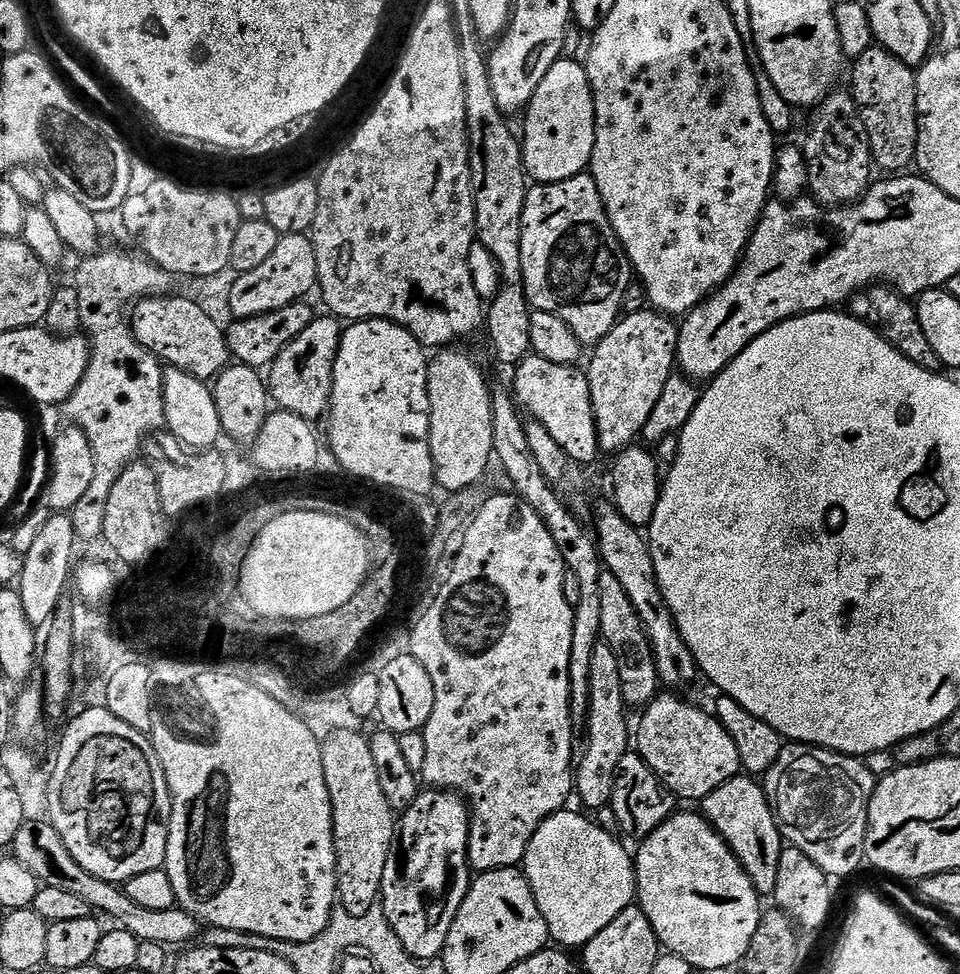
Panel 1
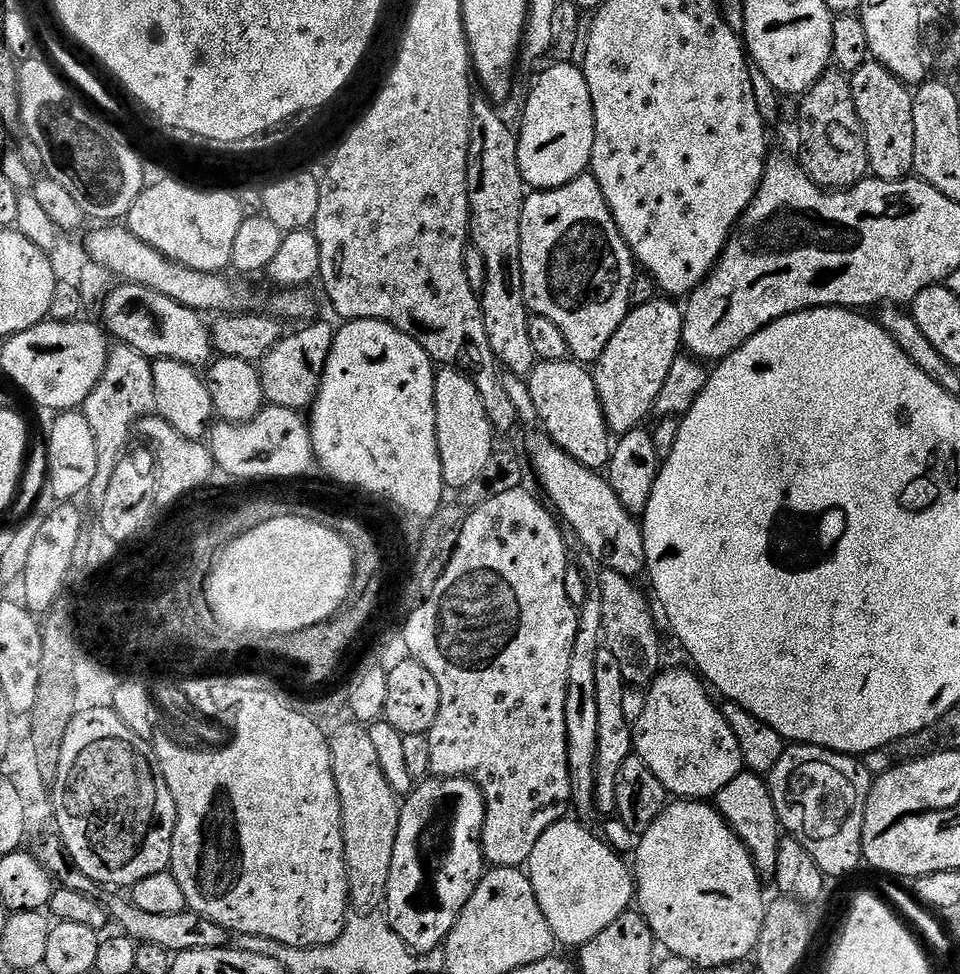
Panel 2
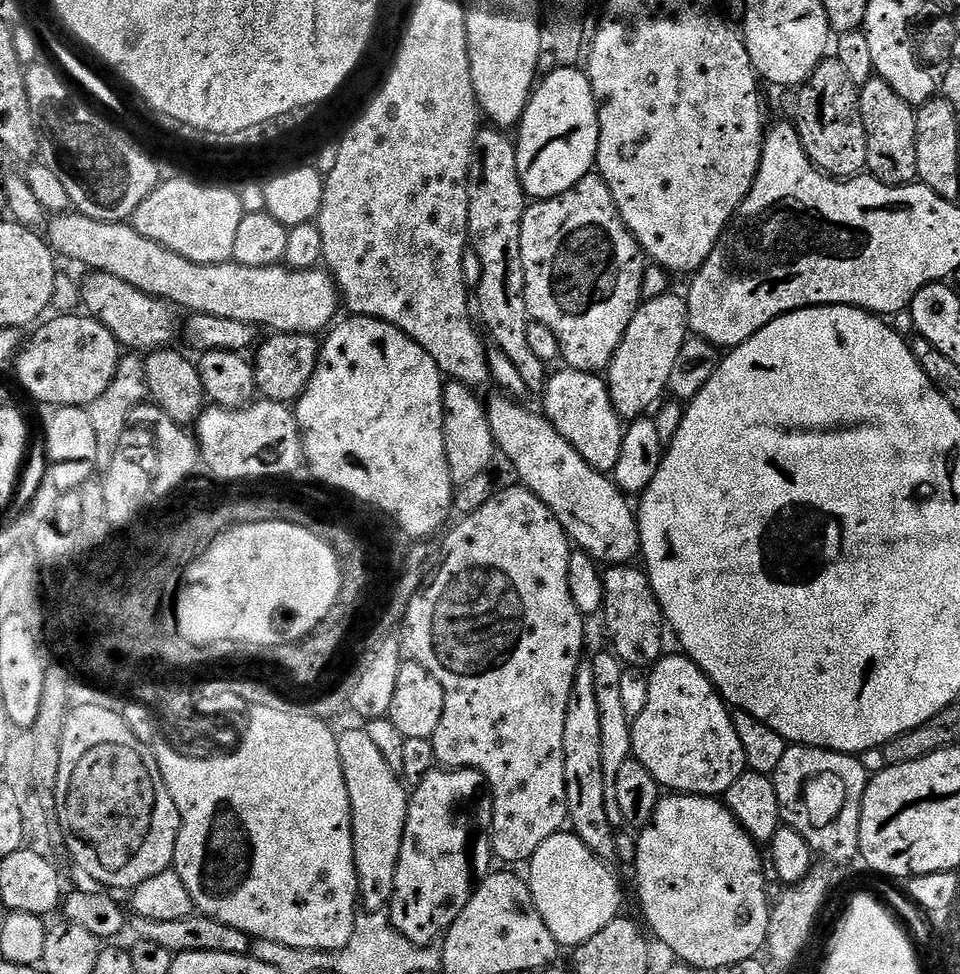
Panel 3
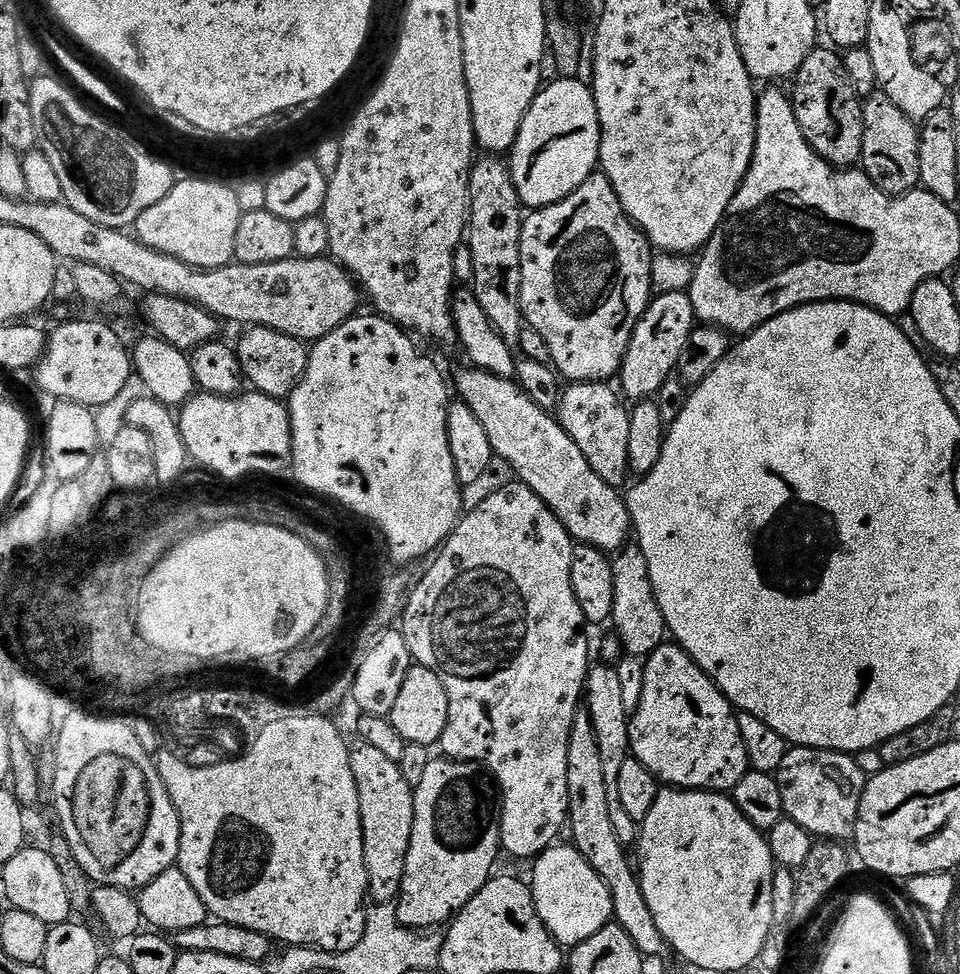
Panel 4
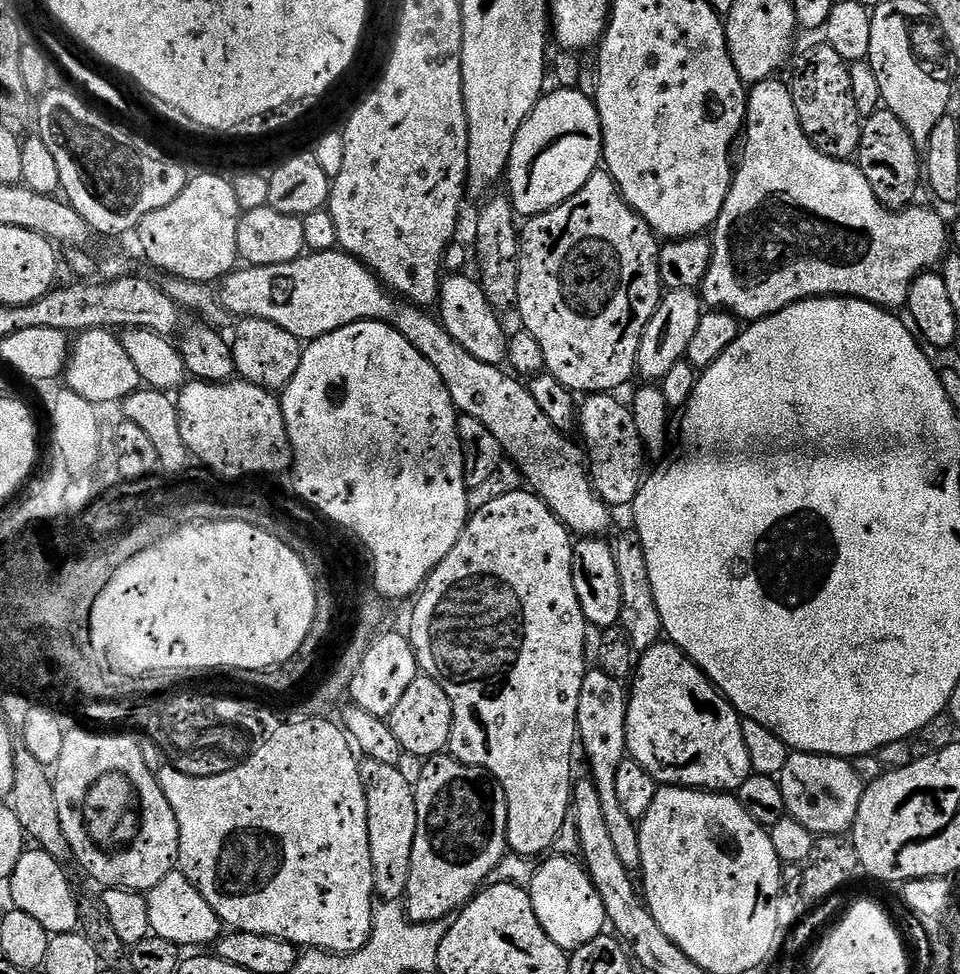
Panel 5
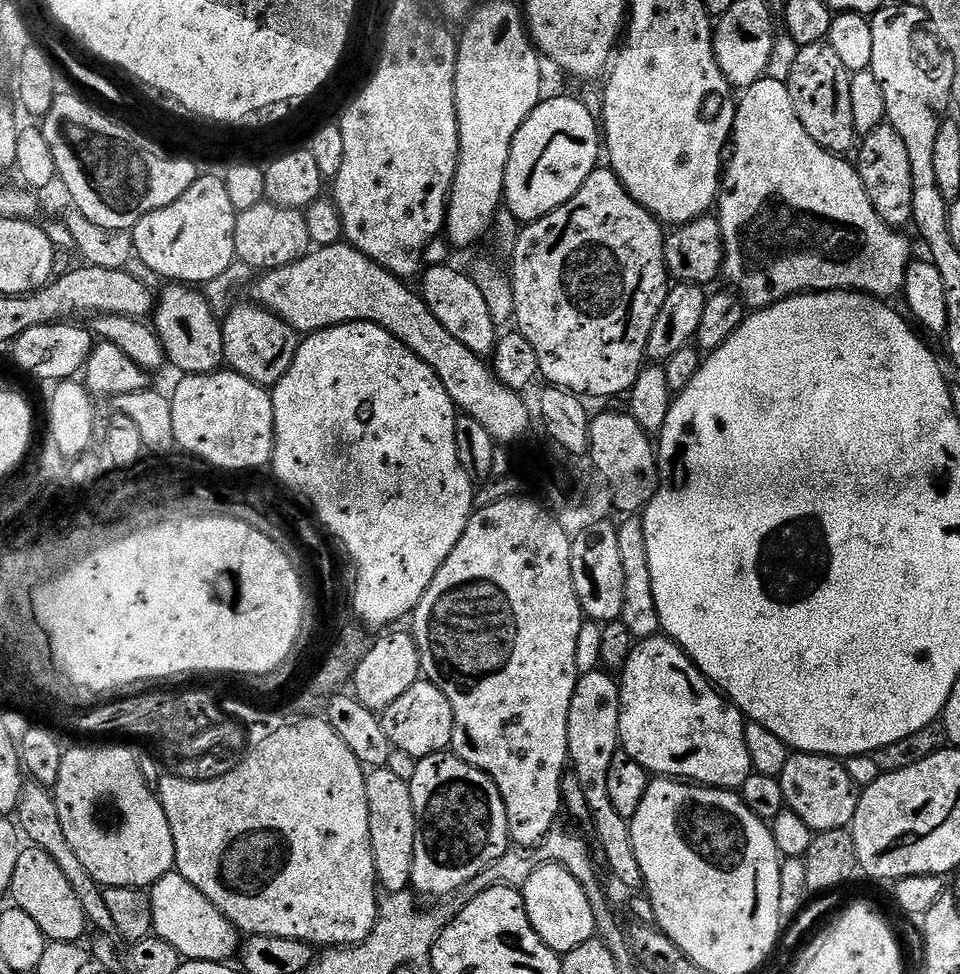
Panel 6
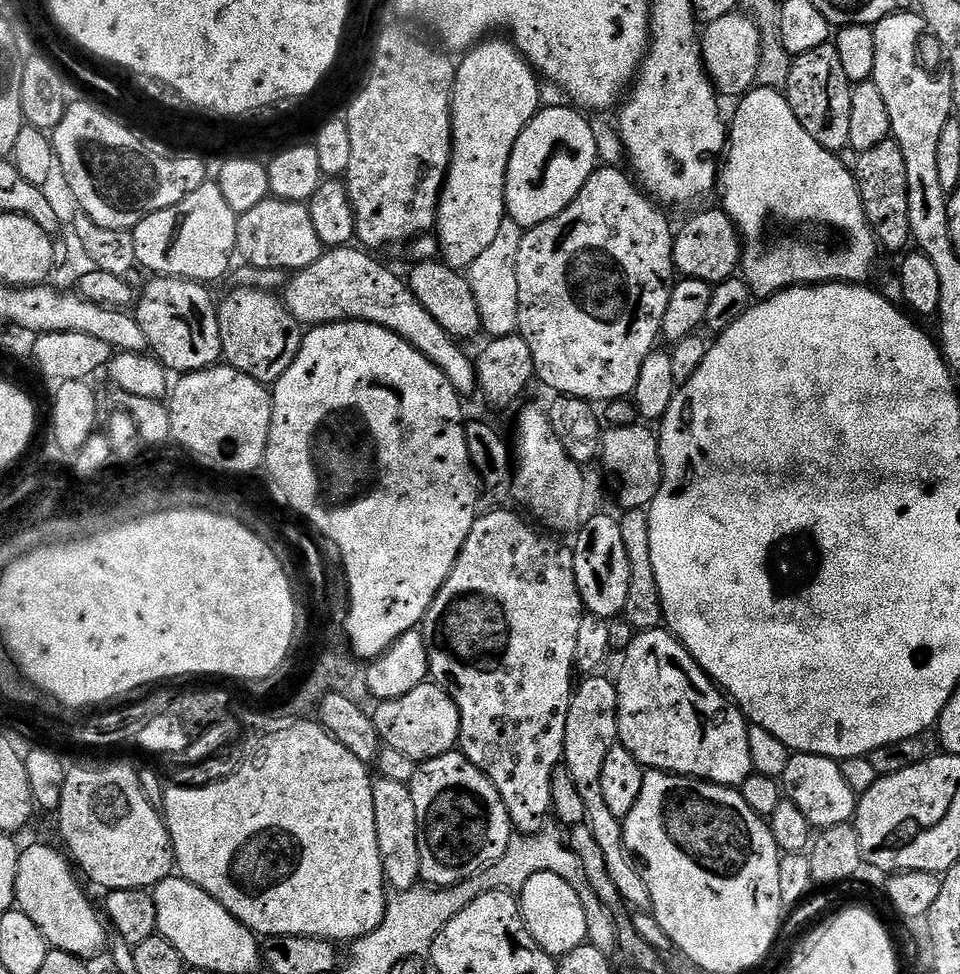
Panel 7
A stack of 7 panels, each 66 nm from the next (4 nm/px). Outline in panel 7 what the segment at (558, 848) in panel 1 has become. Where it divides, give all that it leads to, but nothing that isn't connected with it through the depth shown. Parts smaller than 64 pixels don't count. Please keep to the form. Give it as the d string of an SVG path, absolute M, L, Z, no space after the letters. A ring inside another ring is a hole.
M539 872L522 886L518 893L520 901L520 913L526 922L526 930L550 954L553 958L559 958L570 954L578 946L586 943L588 938L588 923L586 922L586 910L582 910L582 901L578 894L570 887L570 882L558 874Z

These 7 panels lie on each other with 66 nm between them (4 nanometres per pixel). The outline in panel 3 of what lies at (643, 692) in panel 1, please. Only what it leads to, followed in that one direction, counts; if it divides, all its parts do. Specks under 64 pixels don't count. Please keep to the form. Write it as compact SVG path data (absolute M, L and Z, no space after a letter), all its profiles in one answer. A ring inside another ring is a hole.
M635 563L614 564L603 569L602 577L604 583L602 617L604 616L604 628L608 631L608 640L612 643L611 651L620 659L620 663L629 669L651 669L666 652L664 648L666 621L647 571Z

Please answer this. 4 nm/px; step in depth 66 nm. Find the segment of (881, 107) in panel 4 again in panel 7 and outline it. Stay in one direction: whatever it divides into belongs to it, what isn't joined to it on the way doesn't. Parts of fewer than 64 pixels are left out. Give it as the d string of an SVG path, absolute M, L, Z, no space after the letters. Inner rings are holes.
M889 138L874 146L874 150L859 153L855 159L856 184L860 188L862 206L866 210L866 218L870 222L872 233L876 236L877 245L881 249L889 248L892 252L903 253L909 247L912 231L908 221L906 158L902 158L902 150L895 140Z

